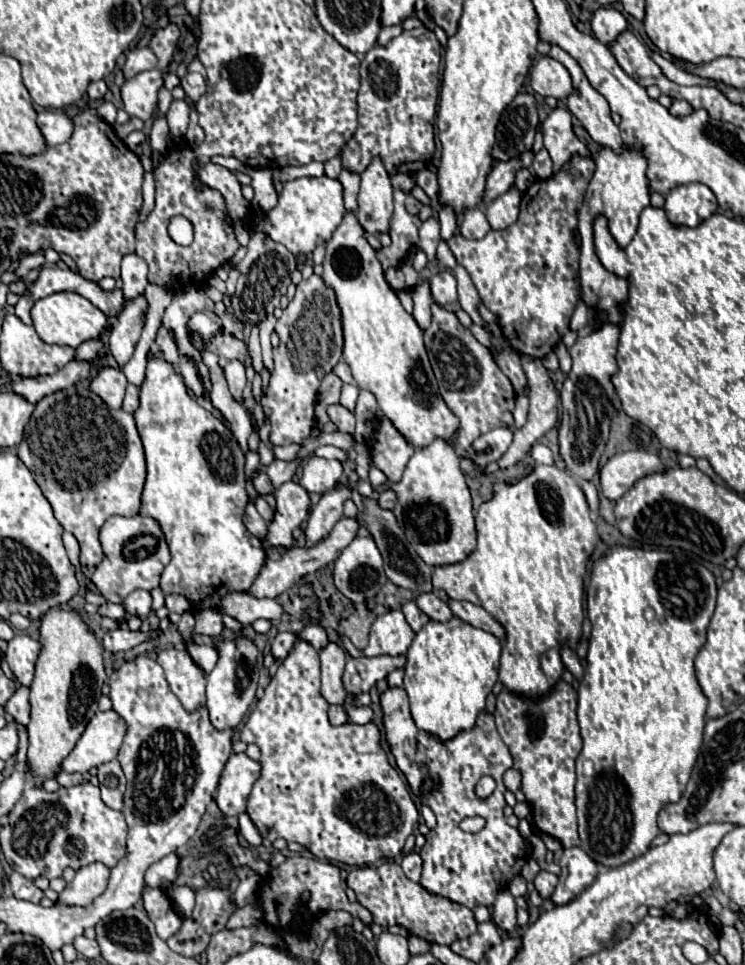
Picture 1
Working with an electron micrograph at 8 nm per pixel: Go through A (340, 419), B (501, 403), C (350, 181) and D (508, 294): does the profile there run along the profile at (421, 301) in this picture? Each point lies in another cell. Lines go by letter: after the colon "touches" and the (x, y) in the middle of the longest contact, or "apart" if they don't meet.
A: apart
B: touches (430, 316)
C: apart
D: apart

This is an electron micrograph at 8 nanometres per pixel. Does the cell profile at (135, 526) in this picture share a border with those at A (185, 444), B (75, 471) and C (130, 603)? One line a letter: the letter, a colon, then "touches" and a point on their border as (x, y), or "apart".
A: touches (165, 542)
B: touches (101, 527)
C: touches (135, 590)

